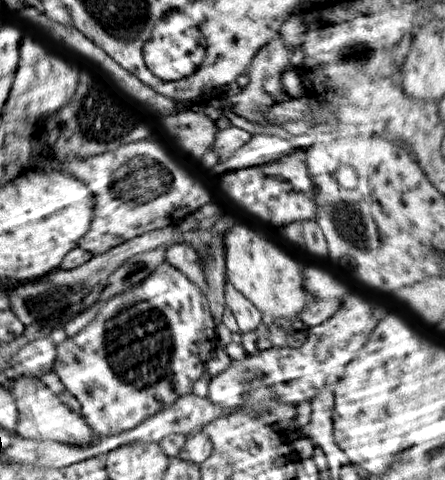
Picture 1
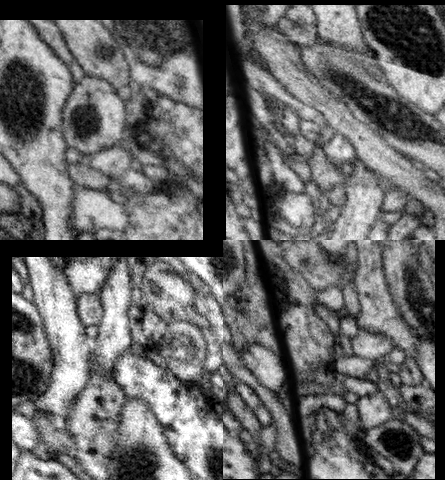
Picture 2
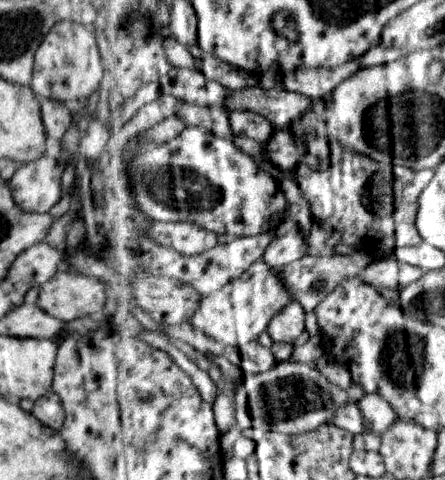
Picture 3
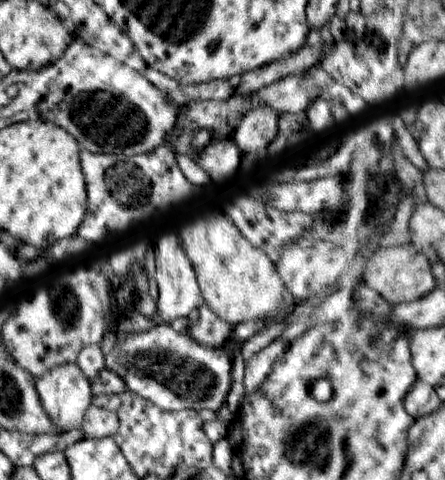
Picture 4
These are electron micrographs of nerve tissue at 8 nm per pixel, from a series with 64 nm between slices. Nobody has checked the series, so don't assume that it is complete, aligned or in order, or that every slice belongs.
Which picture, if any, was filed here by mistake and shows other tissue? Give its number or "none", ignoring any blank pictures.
2

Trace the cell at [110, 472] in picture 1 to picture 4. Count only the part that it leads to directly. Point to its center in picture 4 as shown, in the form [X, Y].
[65, 395]

